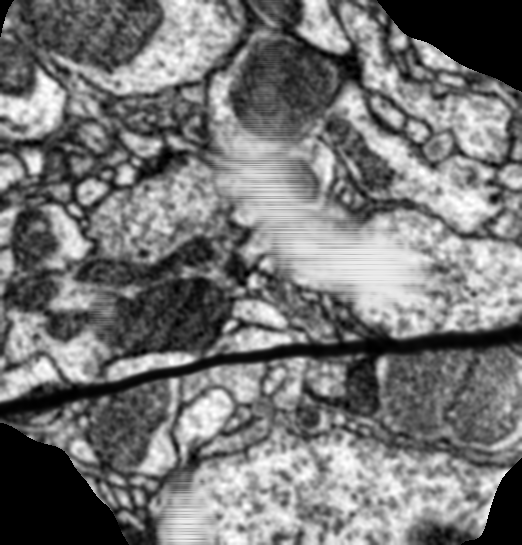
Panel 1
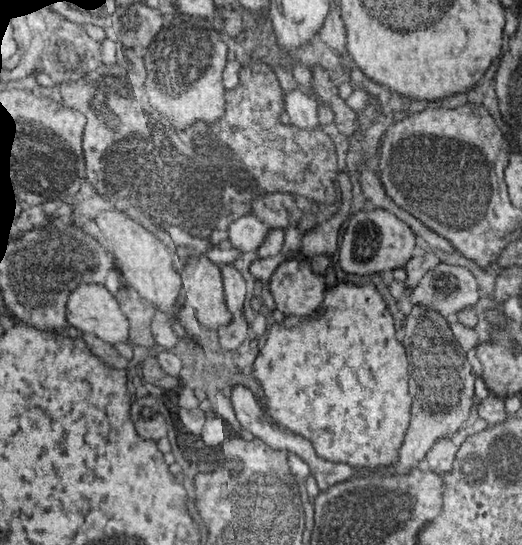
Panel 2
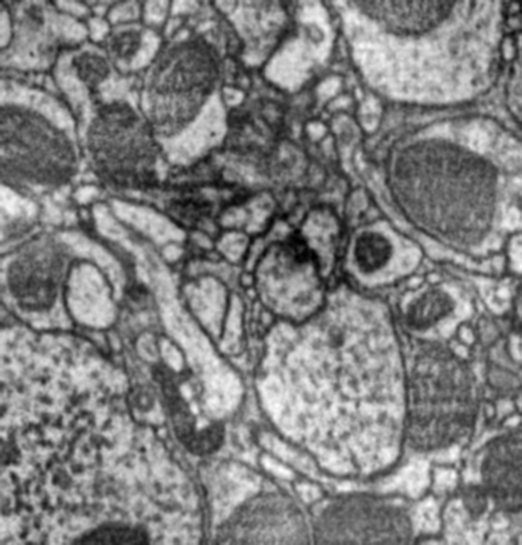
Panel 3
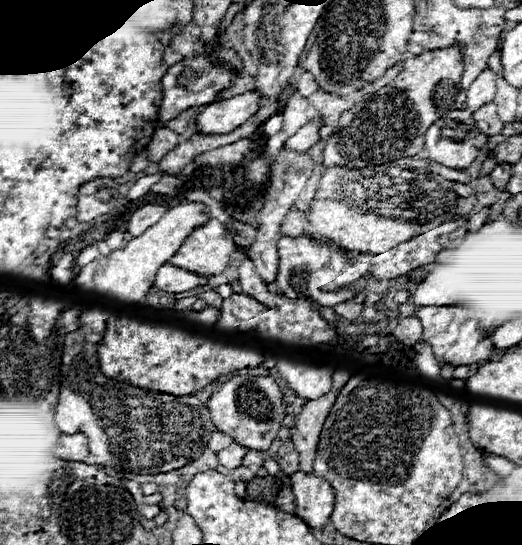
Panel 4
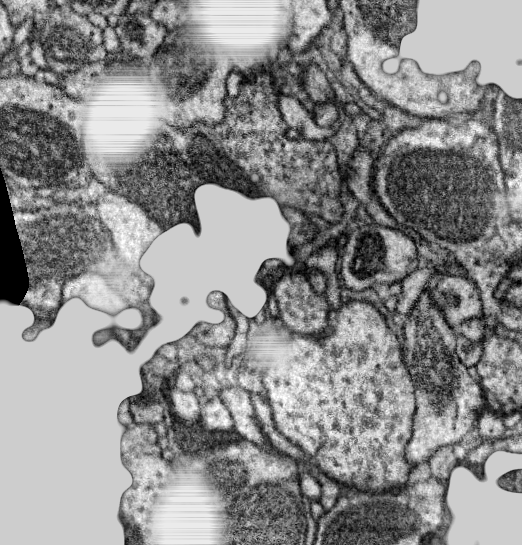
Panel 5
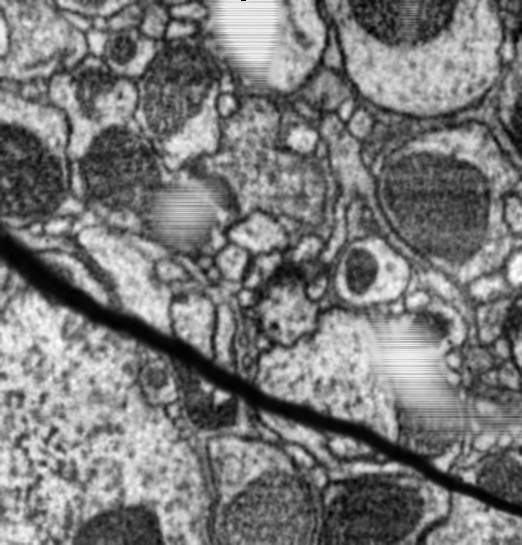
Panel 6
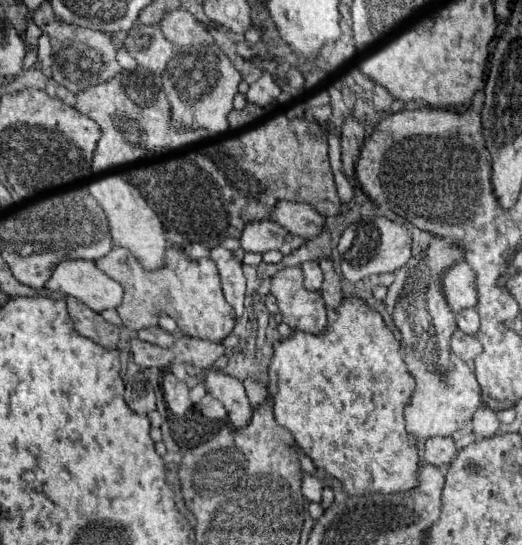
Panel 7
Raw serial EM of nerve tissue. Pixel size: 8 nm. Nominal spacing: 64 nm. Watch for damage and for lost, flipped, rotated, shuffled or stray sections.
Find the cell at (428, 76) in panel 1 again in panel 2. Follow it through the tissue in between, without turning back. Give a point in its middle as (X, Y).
(510, 282)

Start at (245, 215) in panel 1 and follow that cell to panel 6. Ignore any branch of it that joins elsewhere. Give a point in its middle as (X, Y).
(259, 234)

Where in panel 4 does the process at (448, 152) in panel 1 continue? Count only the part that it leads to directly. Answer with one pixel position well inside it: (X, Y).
(217, 442)

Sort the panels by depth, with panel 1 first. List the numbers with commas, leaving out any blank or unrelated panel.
1, 7, 5, 2, 6, 3, 4

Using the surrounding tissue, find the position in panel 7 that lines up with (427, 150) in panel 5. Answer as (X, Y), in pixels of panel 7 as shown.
(419, 134)

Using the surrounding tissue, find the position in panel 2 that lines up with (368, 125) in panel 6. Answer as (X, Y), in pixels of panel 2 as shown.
(371, 101)

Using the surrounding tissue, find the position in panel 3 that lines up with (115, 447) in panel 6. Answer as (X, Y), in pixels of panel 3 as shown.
(106, 464)

